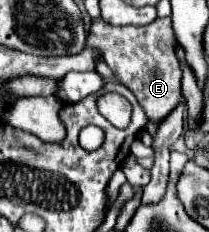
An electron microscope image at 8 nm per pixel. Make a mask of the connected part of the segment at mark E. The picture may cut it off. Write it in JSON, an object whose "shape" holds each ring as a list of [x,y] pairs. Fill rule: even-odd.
{"shape":[[[96,18],[88,34],[88,46],[102,52],[104,62],[114,70],[116,78],[134,92],[152,122],[162,122],[182,100],[182,66],[176,56],[176,38],[170,18],[156,18],[148,26],[112,26]]]}

